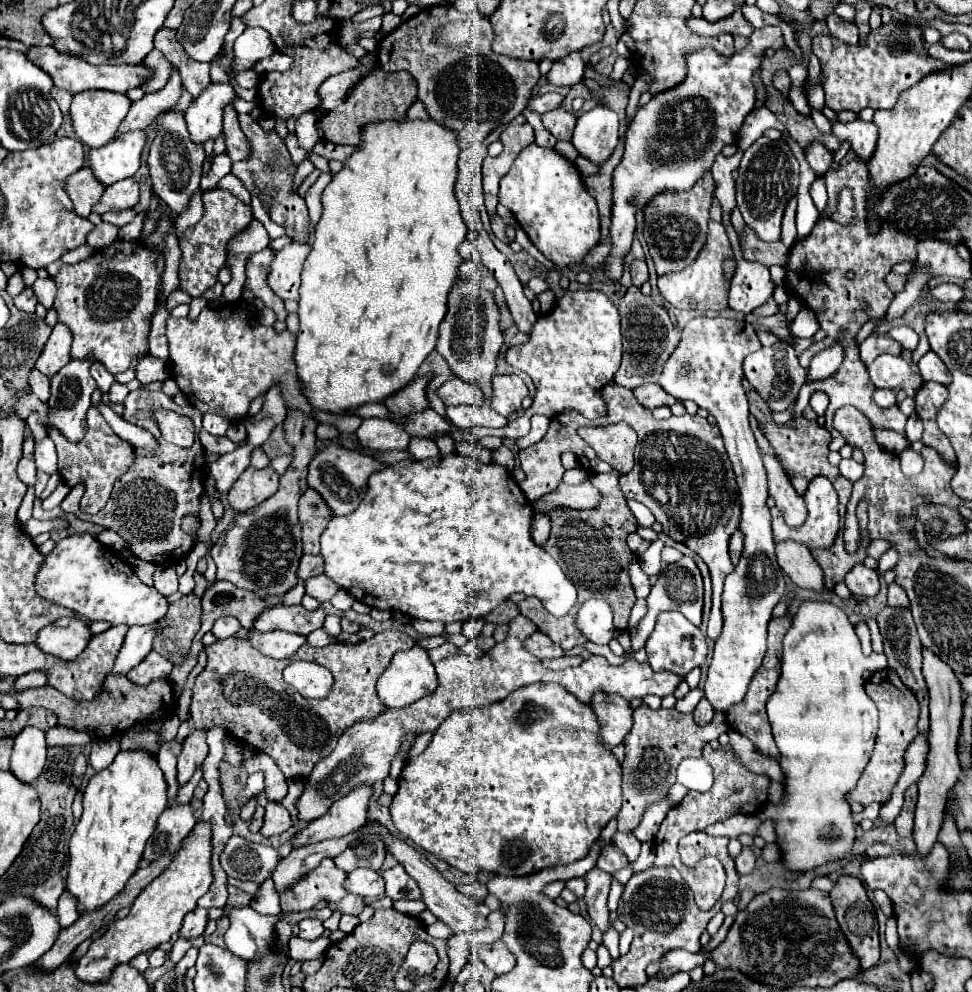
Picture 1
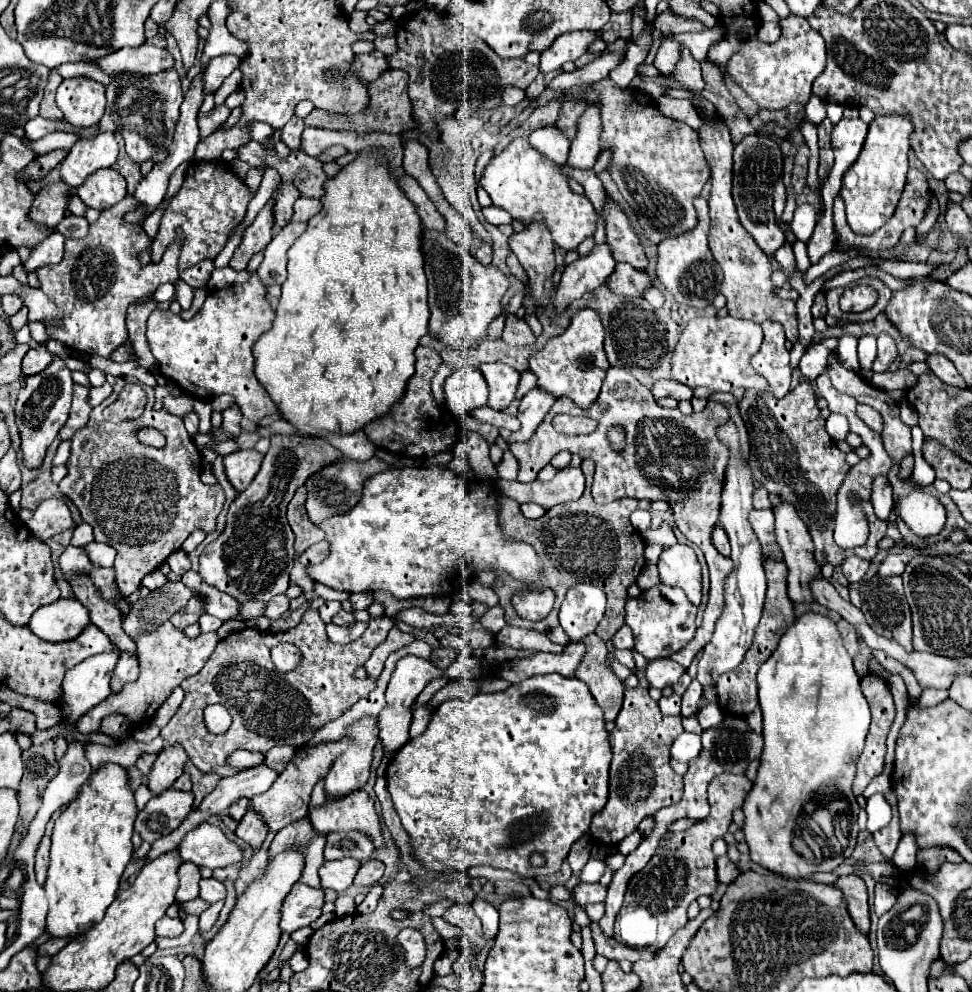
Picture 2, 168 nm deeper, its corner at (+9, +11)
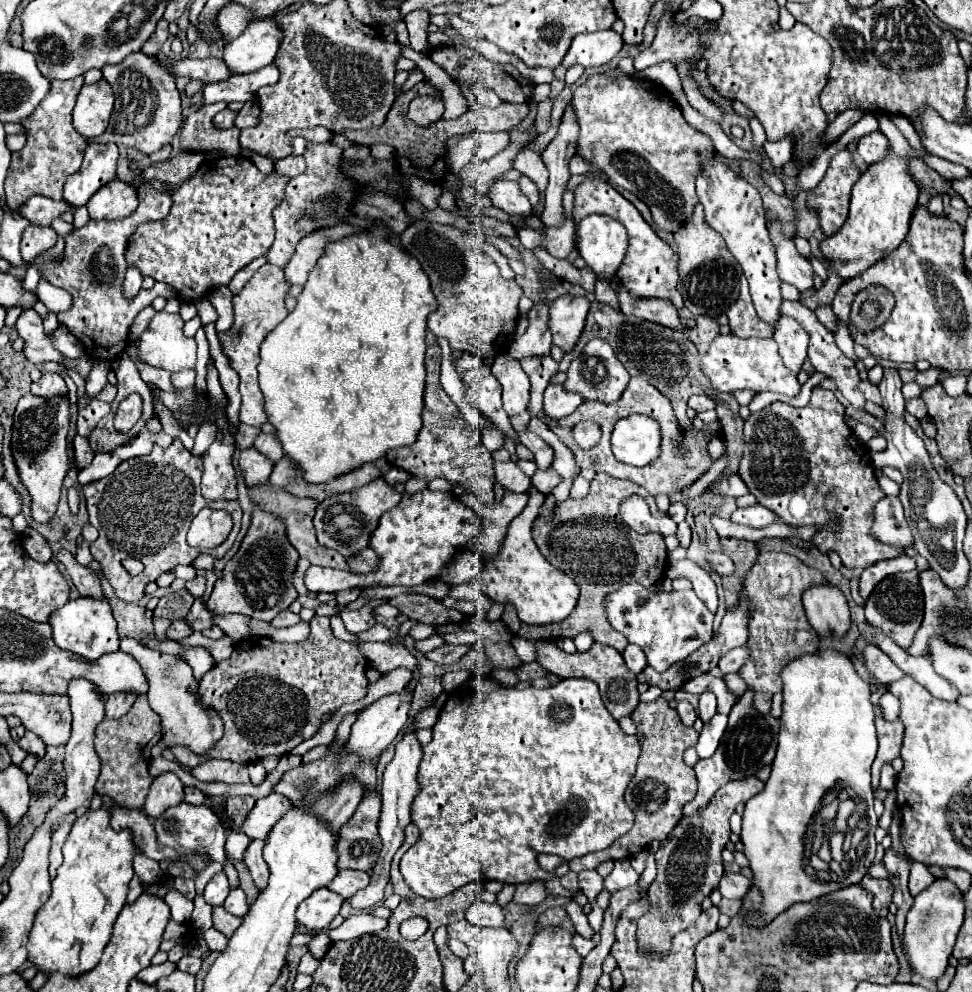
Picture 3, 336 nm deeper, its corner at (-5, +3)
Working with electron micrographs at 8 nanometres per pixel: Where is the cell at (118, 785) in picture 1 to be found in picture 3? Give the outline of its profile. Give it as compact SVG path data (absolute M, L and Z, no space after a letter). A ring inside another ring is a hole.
M106 806L98 810L88 810L74 822L68 840L64 842L64 864L58 868L58 874L52 880L52 894L48 902L36 914L28 942L28 958L34 962L34 966L38 966L40 972L64 972L70 976L88 972L98 964L102 950L112 938L114 922L118 918L118 912L126 904L128 884L134 876L132 860L136 856L136 846L132 842L130 830L116 832L110 826L110 816L112 812Z

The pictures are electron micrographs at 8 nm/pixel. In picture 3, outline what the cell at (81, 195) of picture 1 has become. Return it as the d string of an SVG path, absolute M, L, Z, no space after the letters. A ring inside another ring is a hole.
M28 226L22 234L22 258L24 262L32 262L38 254L52 248L58 240L58 234L50 226Z

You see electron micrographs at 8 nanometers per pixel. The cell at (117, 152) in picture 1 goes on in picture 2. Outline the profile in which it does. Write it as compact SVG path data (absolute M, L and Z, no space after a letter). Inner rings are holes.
M114 132L98 134L92 140L78 140L70 154L60 164L60 180L70 188L78 188L92 172L110 168L118 158L118 144Z

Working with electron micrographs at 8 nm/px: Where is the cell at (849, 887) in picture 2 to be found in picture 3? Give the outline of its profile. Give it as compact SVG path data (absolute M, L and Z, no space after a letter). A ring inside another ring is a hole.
M864 876L860 886L872 894L872 908L876 912L876 916L880 918L886 918L888 914L888 906L892 902L892 884L888 884L888 880L874 880L874 878L868 878Z

